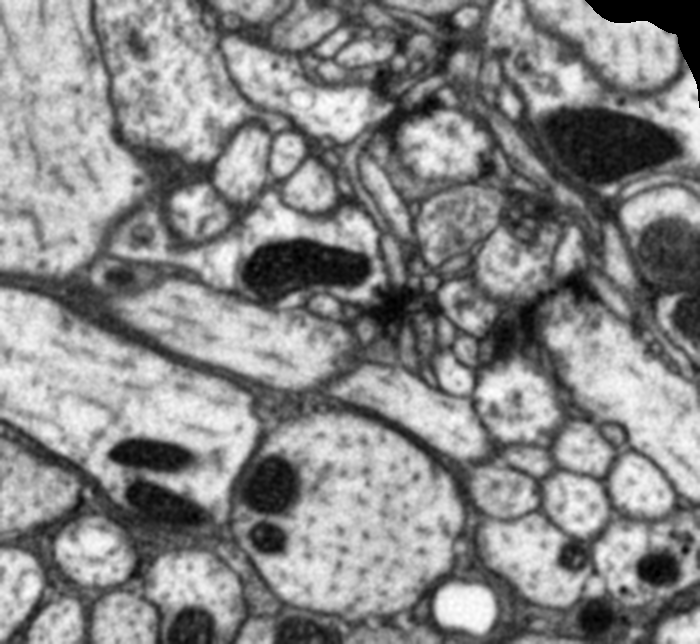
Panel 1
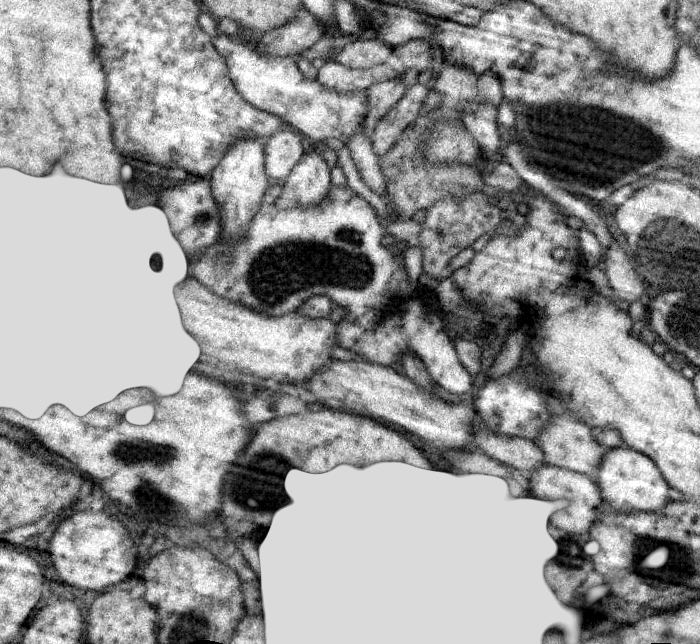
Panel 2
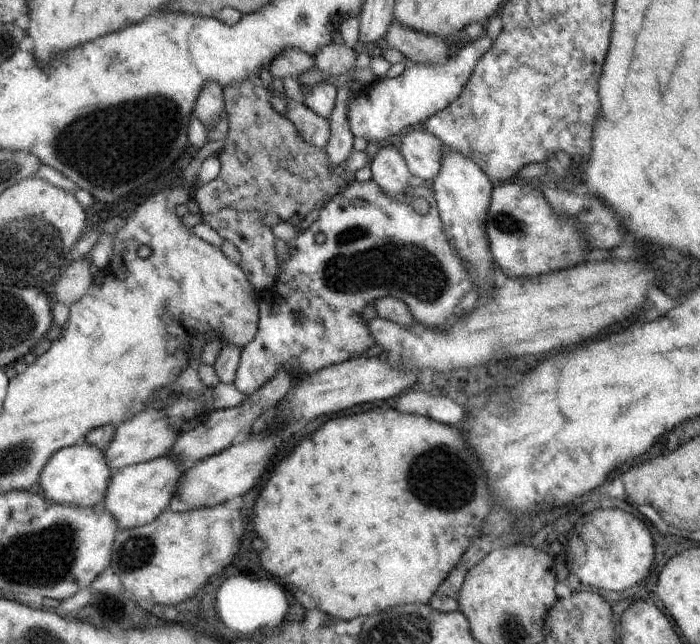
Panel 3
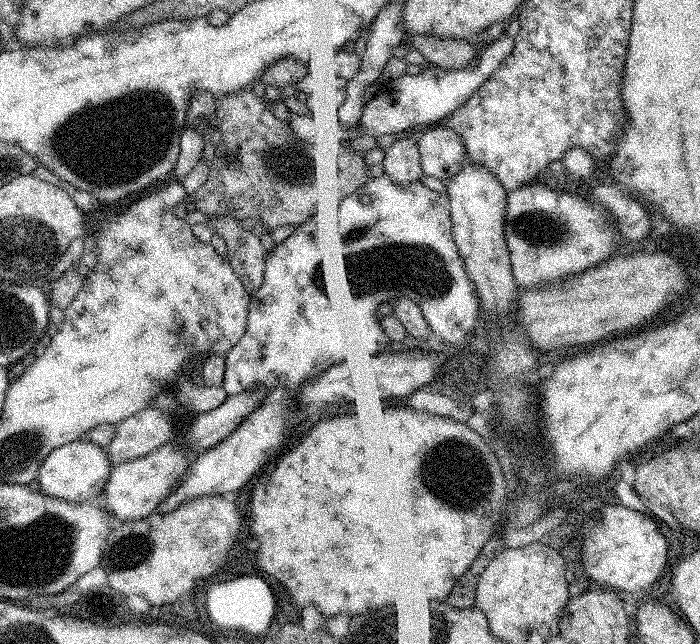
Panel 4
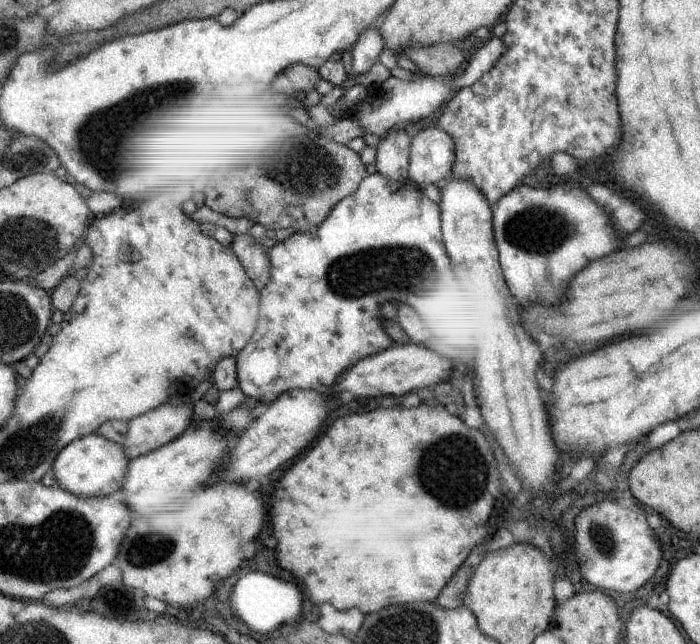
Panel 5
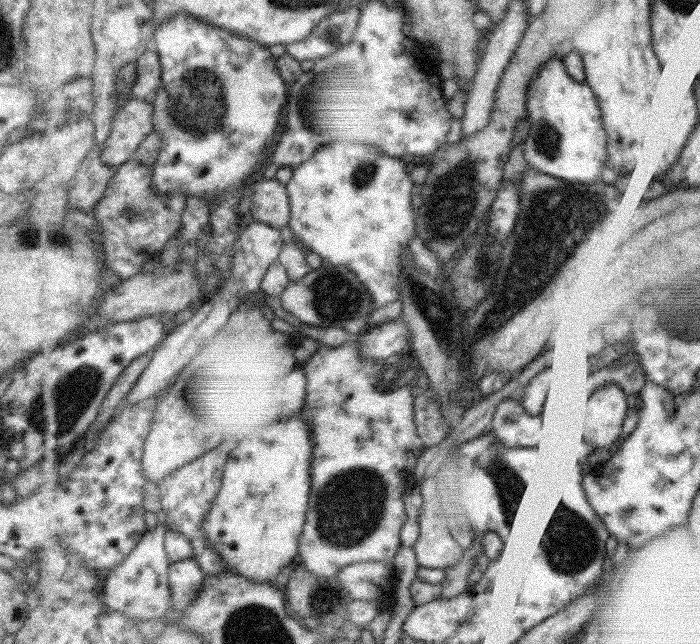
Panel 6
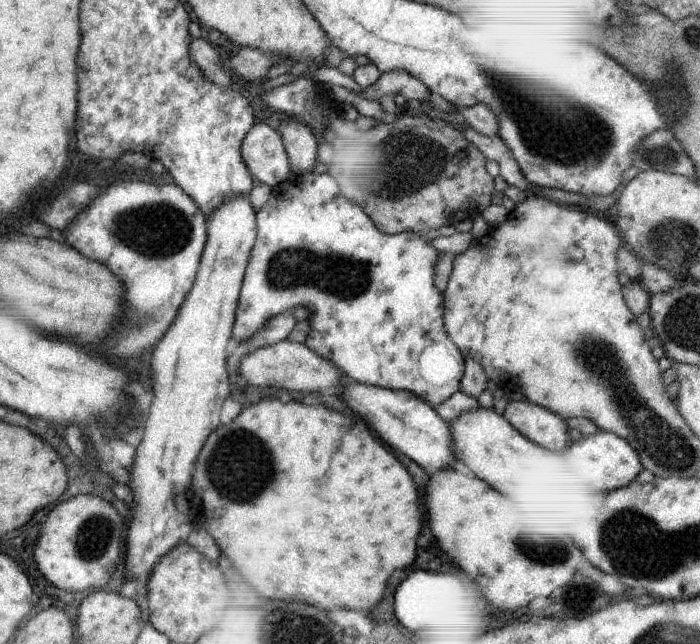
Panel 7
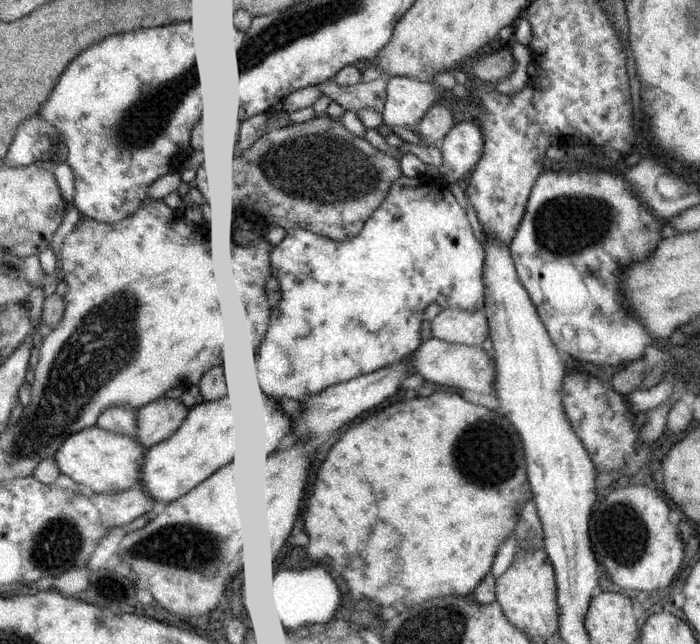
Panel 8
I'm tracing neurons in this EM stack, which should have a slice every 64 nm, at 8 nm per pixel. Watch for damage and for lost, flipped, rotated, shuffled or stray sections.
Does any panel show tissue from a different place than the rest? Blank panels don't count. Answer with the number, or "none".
6

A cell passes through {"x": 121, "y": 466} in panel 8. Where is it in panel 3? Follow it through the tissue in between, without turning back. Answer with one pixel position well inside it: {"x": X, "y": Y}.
{"x": 77, "y": 476}

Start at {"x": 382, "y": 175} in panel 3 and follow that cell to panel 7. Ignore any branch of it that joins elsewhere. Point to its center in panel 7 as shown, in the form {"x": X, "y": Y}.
{"x": 302, "y": 144}

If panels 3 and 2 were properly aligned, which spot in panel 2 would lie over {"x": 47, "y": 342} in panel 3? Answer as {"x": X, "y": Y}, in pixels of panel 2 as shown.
{"x": 652, "y": 342}

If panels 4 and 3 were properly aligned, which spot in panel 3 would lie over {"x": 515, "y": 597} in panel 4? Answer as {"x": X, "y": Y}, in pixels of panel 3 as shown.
{"x": 502, "y": 598}

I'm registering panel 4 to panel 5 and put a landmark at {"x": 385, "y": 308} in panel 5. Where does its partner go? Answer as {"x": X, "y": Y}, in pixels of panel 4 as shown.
{"x": 393, "y": 307}

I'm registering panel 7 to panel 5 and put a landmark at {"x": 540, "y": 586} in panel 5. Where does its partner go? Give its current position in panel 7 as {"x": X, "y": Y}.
{"x": 159, "y": 586}

